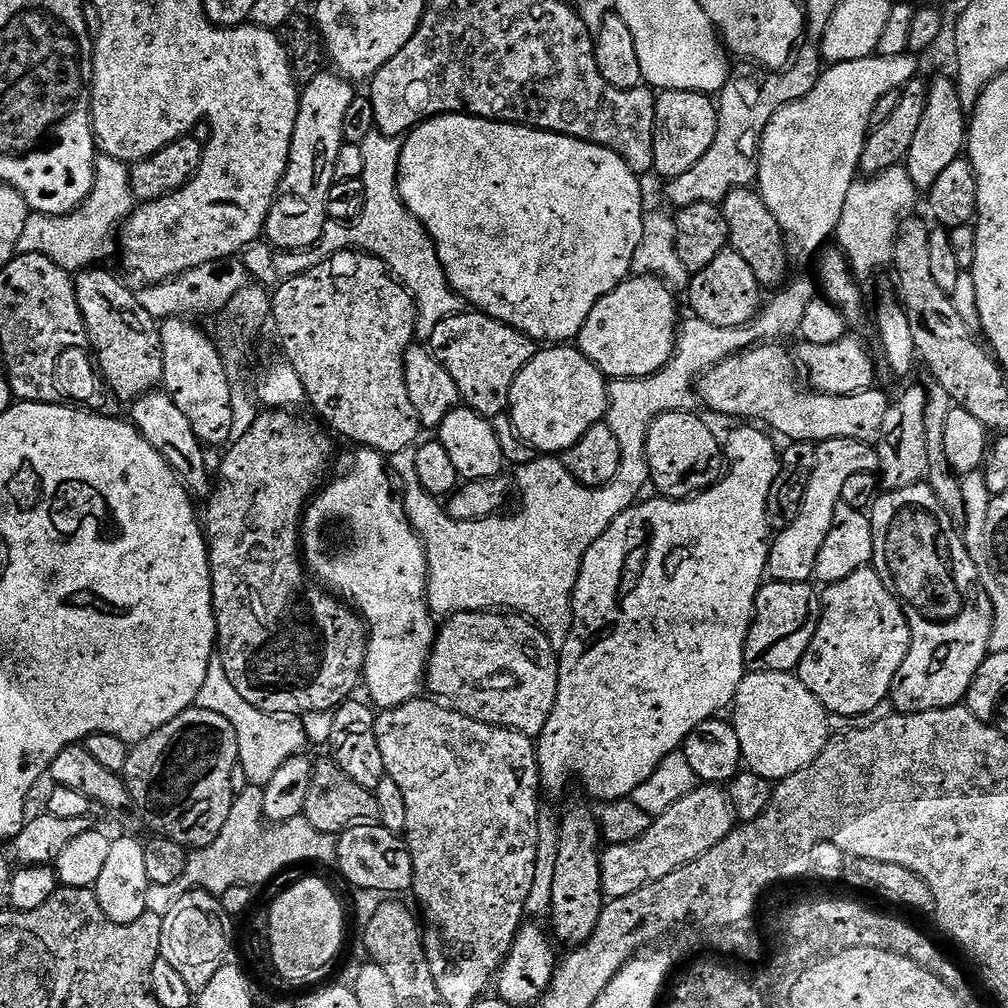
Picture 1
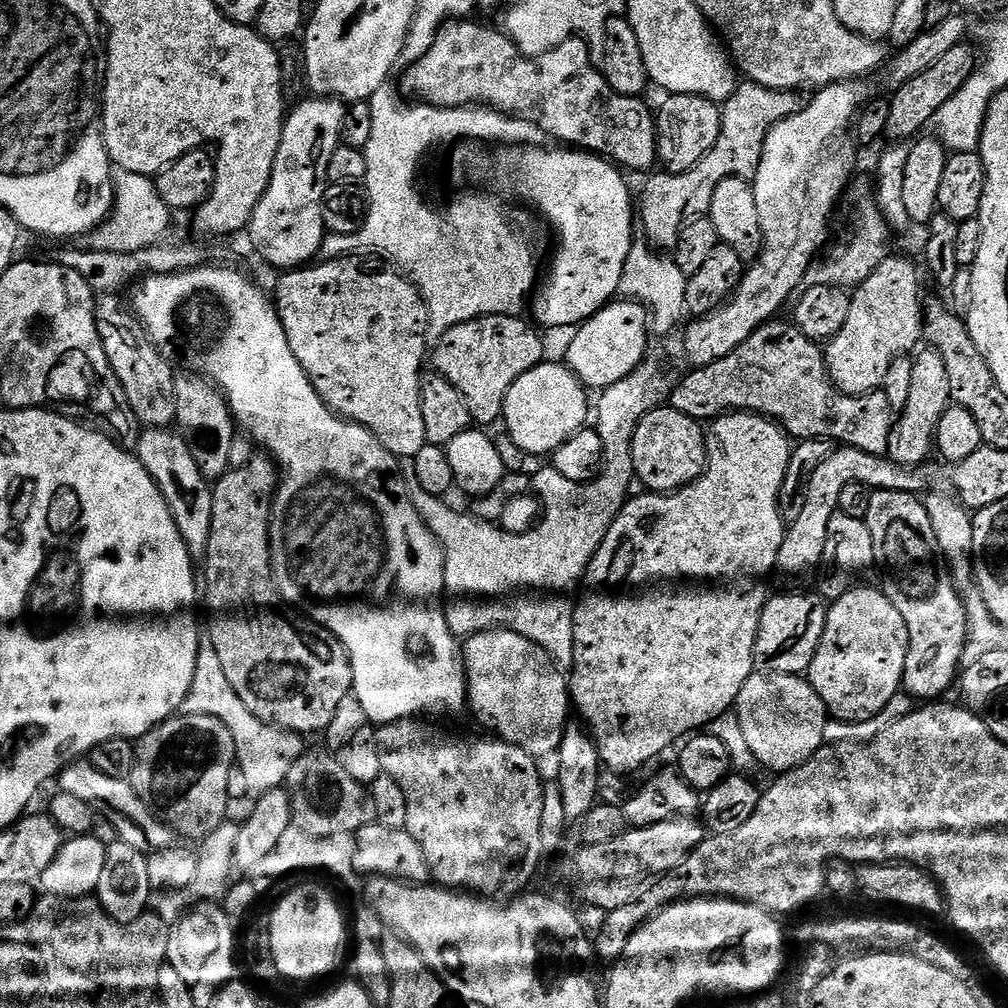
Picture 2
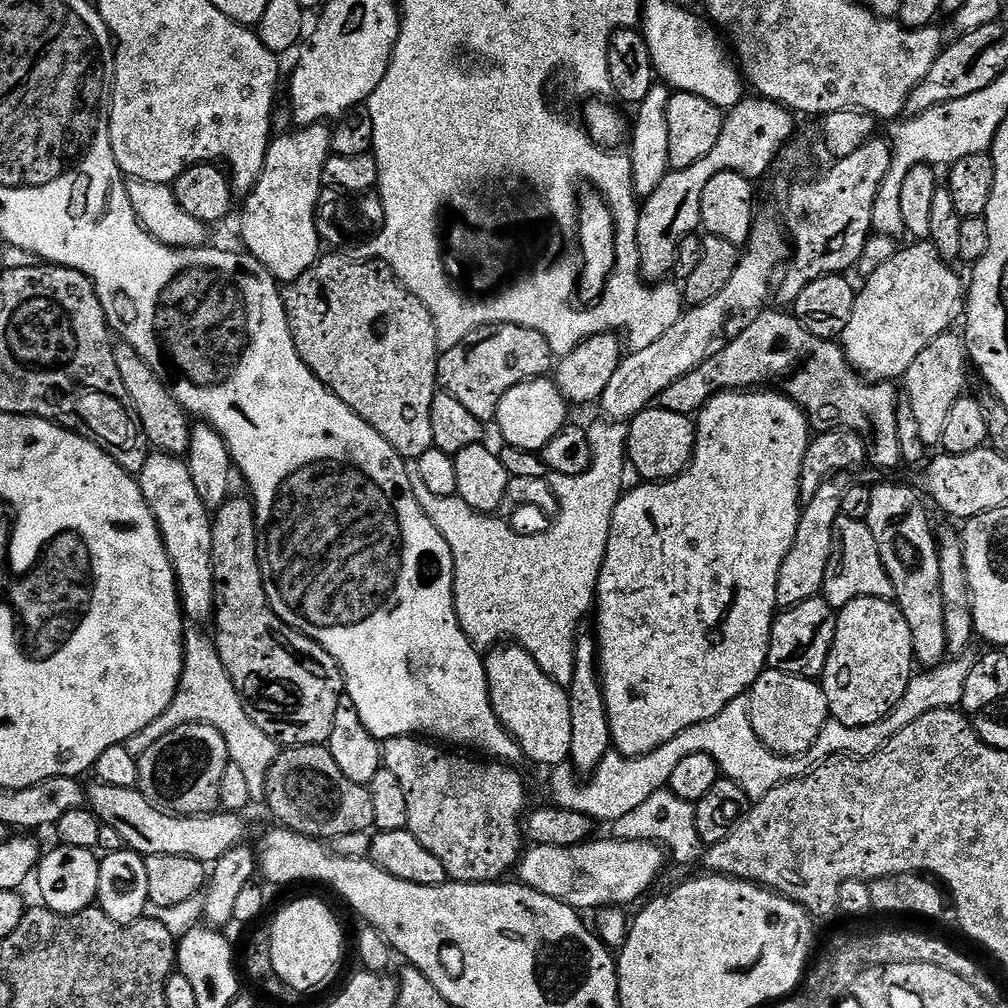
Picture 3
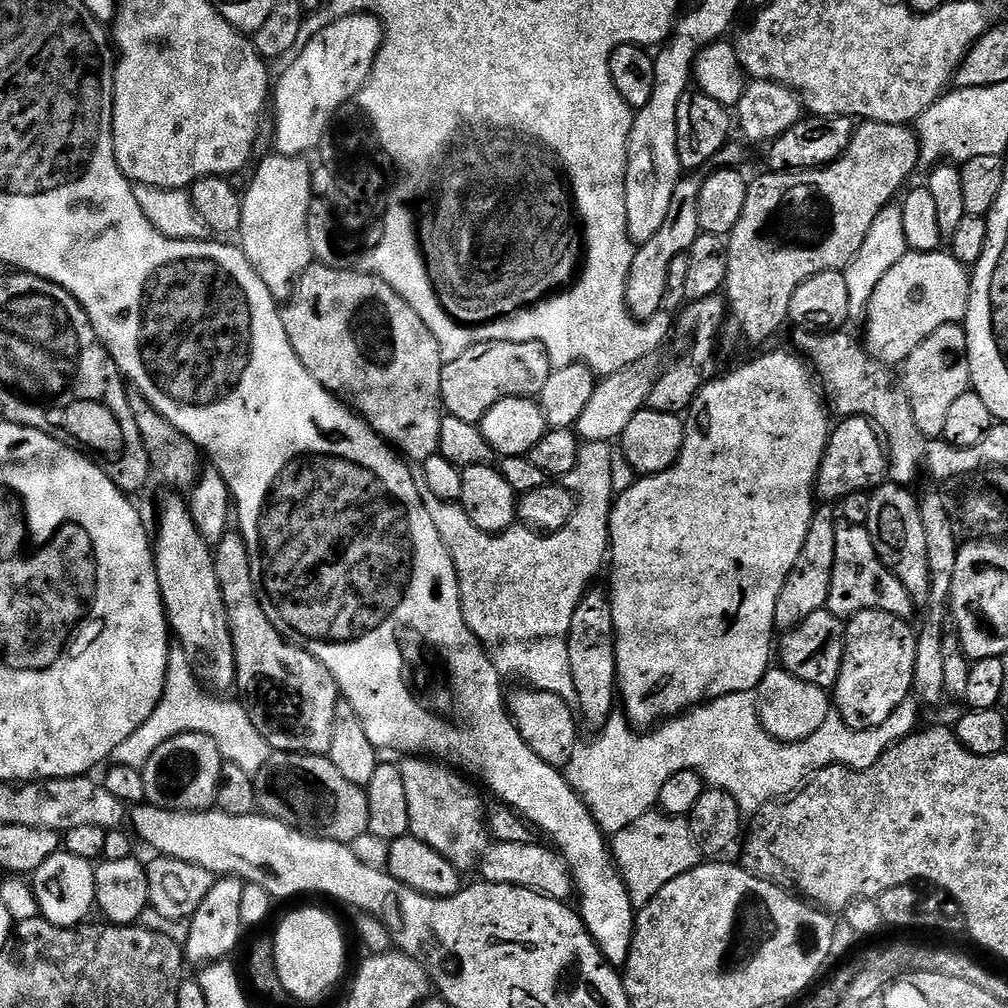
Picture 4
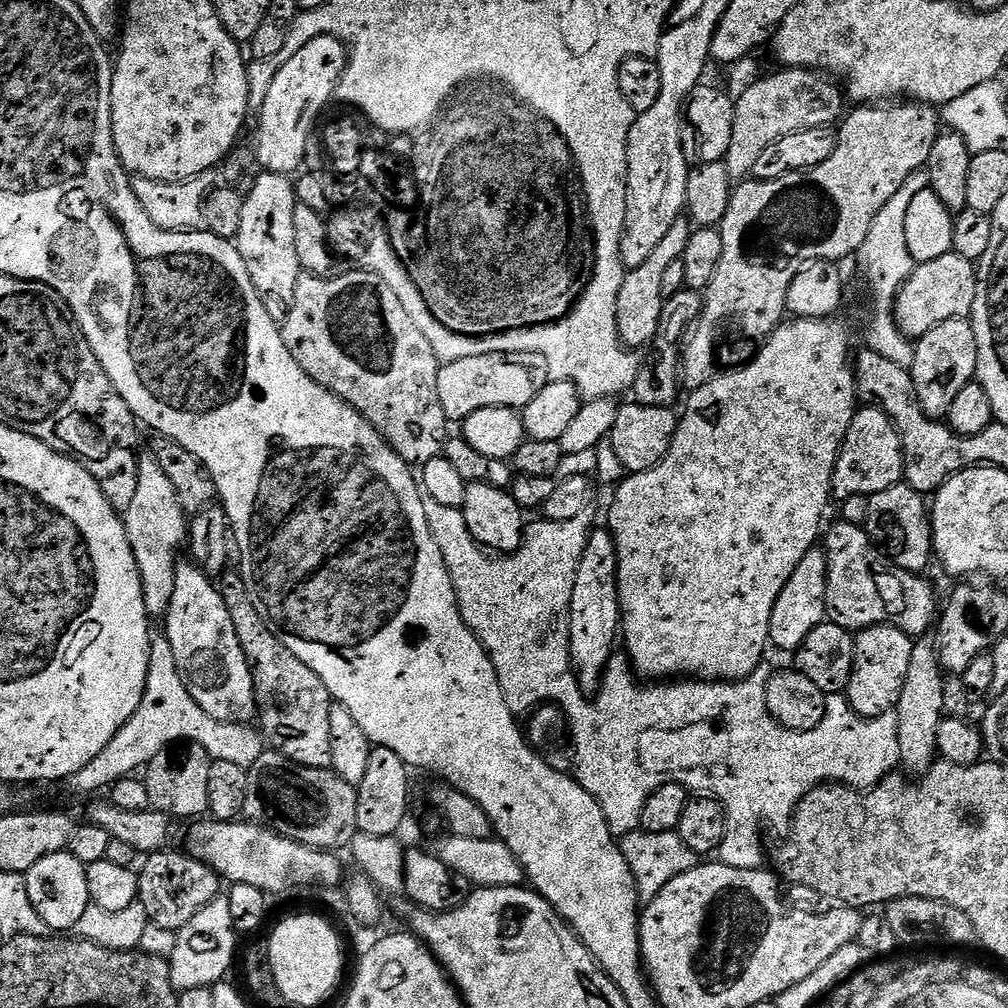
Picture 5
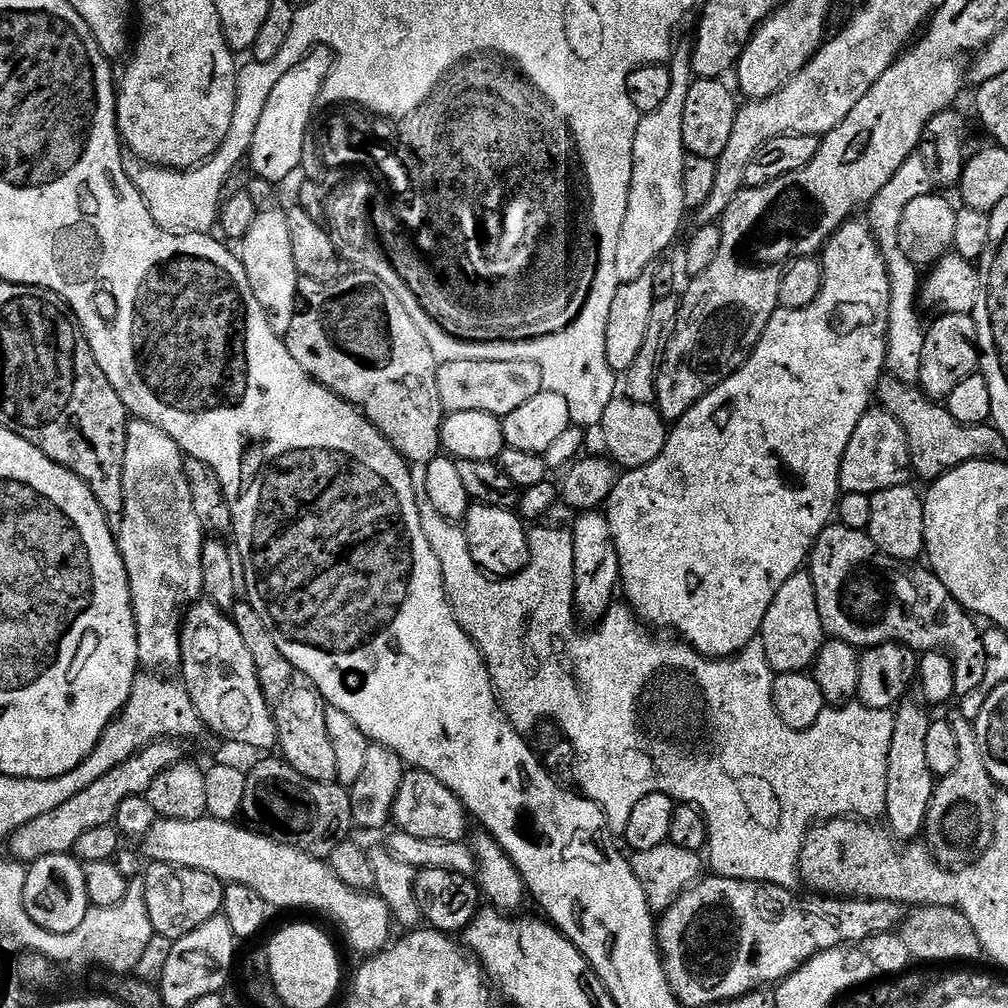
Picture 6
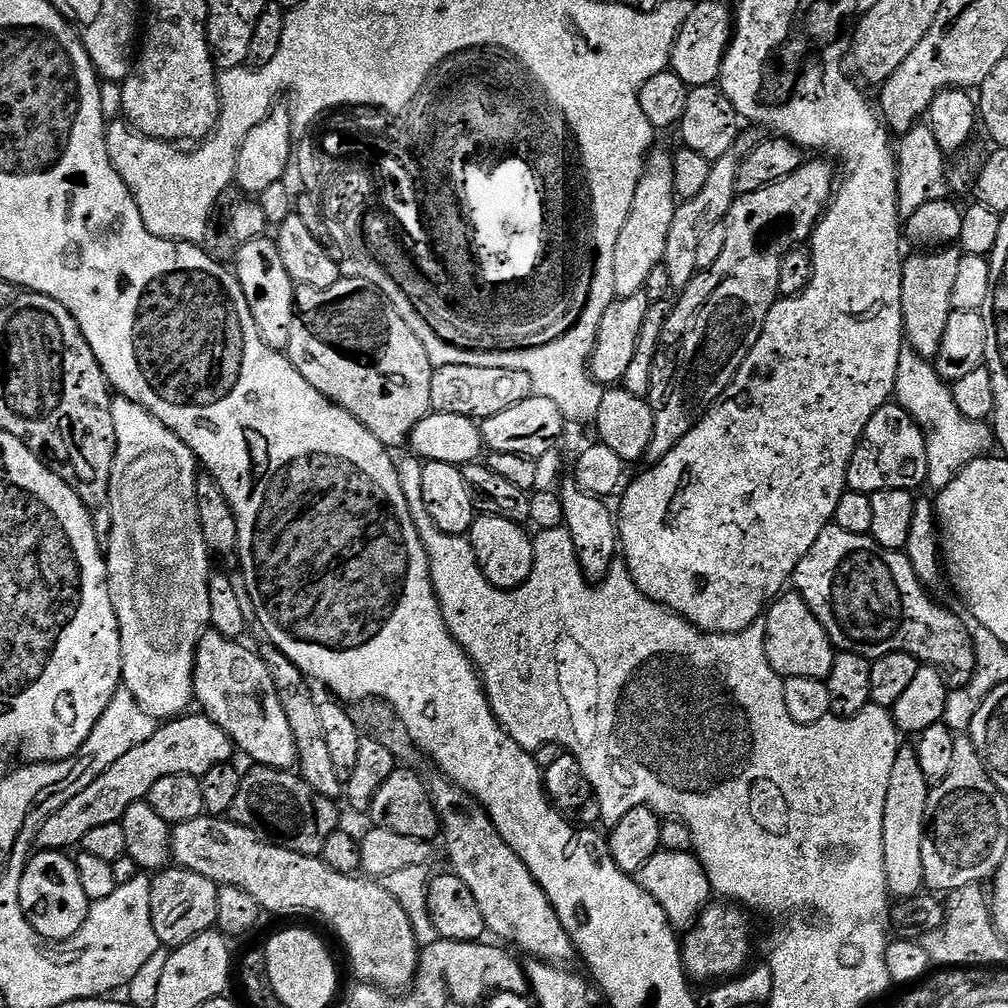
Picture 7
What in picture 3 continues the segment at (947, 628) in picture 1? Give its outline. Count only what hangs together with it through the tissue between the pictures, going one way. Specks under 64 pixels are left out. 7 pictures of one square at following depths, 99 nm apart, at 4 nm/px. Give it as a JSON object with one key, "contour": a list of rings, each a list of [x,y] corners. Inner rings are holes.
{"contour":[[[900,484],[875,485],[866,523],[874,534],[874,542],[878,542],[878,554],[896,591],[894,603],[902,610],[906,622],[910,622],[913,657],[924,663],[921,665],[936,666],[945,659],[947,648],[938,536],[935,531],[932,533],[928,512],[920,501],[921,493],[917,492]]]}

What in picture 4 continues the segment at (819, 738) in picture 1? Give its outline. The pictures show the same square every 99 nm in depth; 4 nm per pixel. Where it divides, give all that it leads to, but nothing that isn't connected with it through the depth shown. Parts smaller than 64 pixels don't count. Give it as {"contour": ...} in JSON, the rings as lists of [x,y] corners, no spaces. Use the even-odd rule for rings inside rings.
{"contour":[[[779,666],[769,667],[755,693],[756,709],[766,734],[782,742],[810,738],[810,734],[814,734],[814,730],[818,730],[818,726],[822,726],[830,714],[830,696],[825,689],[802,682],[802,678],[794,678],[794,674],[785,672]]]}

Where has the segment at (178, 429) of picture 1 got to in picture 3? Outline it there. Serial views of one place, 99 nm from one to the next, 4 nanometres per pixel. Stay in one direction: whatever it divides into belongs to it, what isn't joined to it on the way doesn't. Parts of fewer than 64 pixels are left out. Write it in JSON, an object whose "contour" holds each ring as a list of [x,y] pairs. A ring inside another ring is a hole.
{"contour":[[[153,451],[138,473],[138,483],[156,519],[166,554],[176,575],[176,593],[180,596],[180,611],[192,622],[211,621],[214,616],[214,570],[212,569],[213,513],[198,498],[198,489],[190,478],[187,463],[181,457]]]}

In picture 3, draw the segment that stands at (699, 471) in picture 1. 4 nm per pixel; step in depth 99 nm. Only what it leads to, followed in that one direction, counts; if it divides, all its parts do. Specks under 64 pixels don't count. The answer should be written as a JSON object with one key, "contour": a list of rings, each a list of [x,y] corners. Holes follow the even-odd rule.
{"contour":[[[649,406],[632,417],[628,424],[627,463],[644,482],[675,480],[692,460],[696,445],[696,425],[693,417],[674,414],[659,406]]]}

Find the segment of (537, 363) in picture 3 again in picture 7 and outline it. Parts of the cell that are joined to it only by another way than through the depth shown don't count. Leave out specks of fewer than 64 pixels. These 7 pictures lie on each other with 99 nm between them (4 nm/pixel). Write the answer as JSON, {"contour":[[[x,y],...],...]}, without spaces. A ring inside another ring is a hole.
{"contour":[[[442,366],[436,368],[430,378],[430,402],[433,412],[462,414],[477,422],[482,422],[494,414],[502,414],[502,410],[510,410],[510,406],[526,402],[526,398],[530,398],[533,394],[530,374],[522,374],[522,370],[501,370],[482,366]]]}

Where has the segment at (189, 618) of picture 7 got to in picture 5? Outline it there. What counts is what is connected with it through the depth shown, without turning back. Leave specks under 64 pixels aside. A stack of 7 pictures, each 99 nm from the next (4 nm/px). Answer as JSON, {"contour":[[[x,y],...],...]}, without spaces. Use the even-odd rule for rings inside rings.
{"contour":[[[150,454],[140,456],[138,490],[128,509],[123,512],[122,519],[134,550],[134,560],[138,562],[148,615],[152,618],[163,617],[170,606],[170,598],[174,596],[176,565],[181,559],[180,547],[183,549],[188,539],[190,520],[184,515],[182,502],[178,502],[178,494],[174,494],[170,478],[166,478],[162,466],[158,466]]]}

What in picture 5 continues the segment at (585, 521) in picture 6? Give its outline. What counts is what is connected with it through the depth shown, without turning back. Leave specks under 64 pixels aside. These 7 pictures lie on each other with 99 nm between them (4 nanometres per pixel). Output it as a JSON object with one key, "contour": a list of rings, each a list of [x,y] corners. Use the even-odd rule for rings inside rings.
{"contour":[[[593,527],[589,531],[587,542],[581,547],[578,574],[574,578],[574,594],[570,594],[568,629],[570,630],[568,649],[572,655],[576,680],[585,696],[591,698],[600,691],[604,672],[608,669],[608,664],[617,651],[618,641],[622,636],[618,594],[618,554],[612,533],[607,527]]]}

